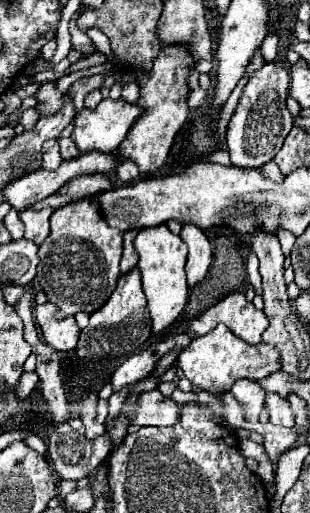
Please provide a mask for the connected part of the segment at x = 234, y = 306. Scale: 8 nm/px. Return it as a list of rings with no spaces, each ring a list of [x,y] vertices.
[[[232,293],[212,305],[206,313],[196,317],[190,325],[194,335],[210,333],[218,323],[224,323],[236,337],[244,339],[250,345],[260,343],[262,333],[268,327],[268,319],[264,311],[258,311],[250,301],[246,301],[244,293]]]

